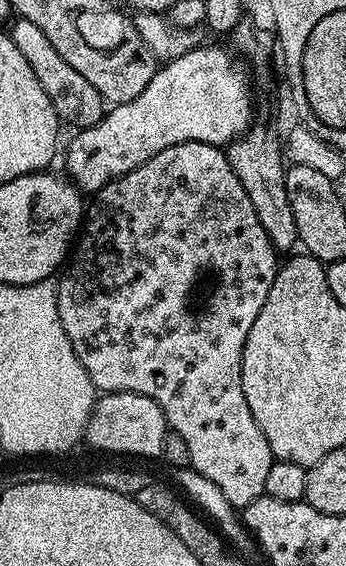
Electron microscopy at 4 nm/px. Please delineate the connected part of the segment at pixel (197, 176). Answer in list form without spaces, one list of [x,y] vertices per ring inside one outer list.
[[[184,142],[163,148],[163,152],[151,156],[151,160],[139,168],[113,178],[103,189],[96,191],[94,198],[97,199],[88,207],[71,257],[55,282],[57,311],[63,332],[67,332],[67,340],[71,340],[75,356],[79,356],[79,364],[83,364],[98,391],[106,394],[135,392],[155,400],[155,404],[163,408],[166,427],[172,433],[183,436],[189,453],[189,466],[211,480],[234,507],[243,508],[251,504],[251,500],[264,495],[267,471],[275,460],[267,444],[267,436],[259,432],[259,424],[255,424],[255,416],[251,416],[251,408],[247,408],[241,375],[243,344],[247,340],[247,332],[251,332],[251,324],[255,324],[261,300],[267,296],[275,273],[274,267],[269,267],[271,247],[267,232],[263,232],[263,224],[259,224],[259,216],[255,216],[251,200],[247,200],[247,192],[243,192],[243,184],[239,184],[239,176],[235,176],[231,168],[228,153],[222,147],[206,142]]]

